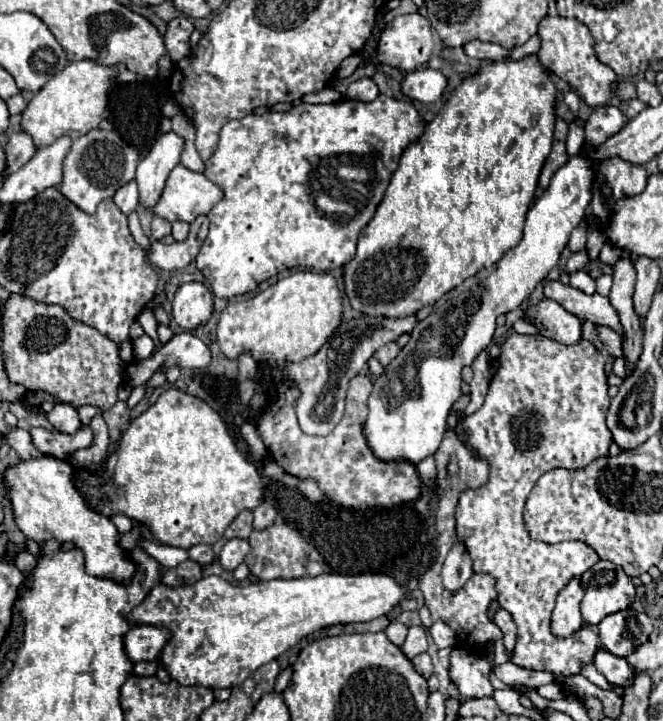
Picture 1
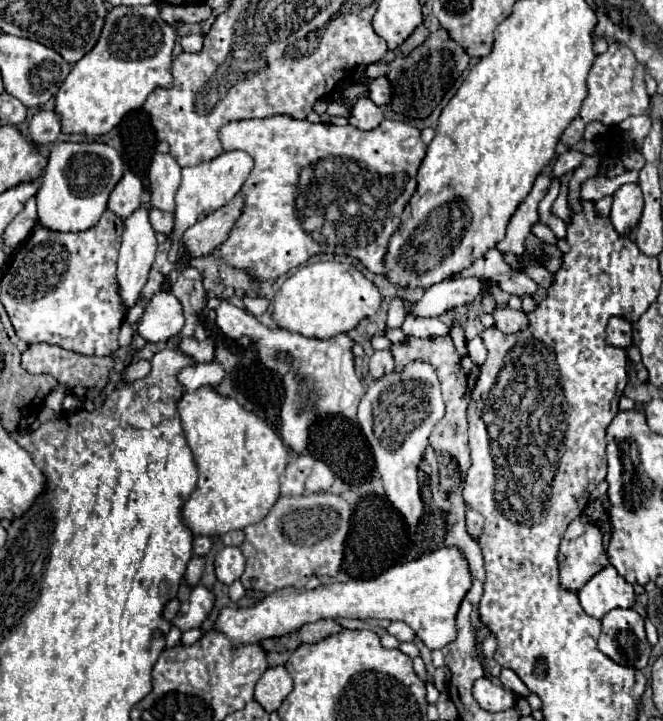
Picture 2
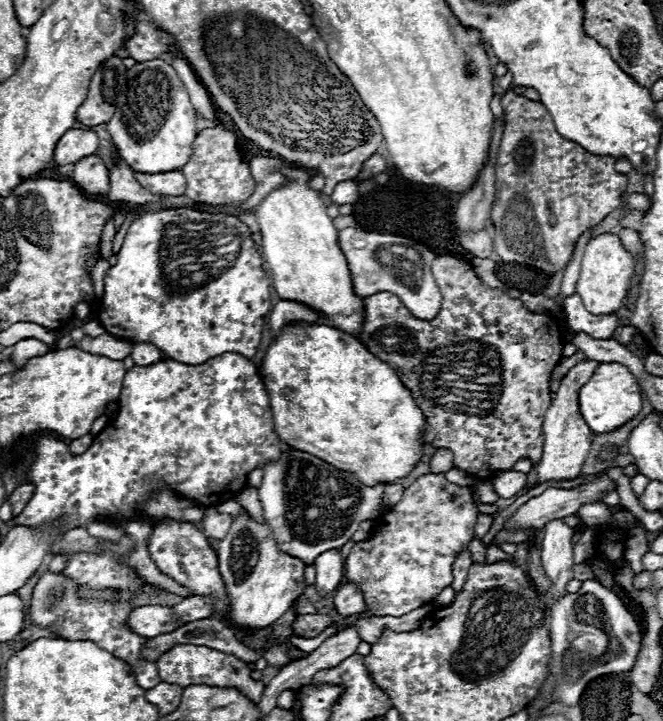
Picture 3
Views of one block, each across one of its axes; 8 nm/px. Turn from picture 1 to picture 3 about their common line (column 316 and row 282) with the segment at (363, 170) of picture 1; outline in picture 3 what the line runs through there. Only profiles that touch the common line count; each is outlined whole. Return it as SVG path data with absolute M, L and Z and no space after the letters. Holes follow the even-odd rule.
M192 208L160 210L140 216L124 238L116 264L106 272L106 290L98 322L108 334L130 342L150 342L182 364L202 364L224 352L252 358L260 344L270 304L270 280L252 240L250 228L236 216L198 212Z

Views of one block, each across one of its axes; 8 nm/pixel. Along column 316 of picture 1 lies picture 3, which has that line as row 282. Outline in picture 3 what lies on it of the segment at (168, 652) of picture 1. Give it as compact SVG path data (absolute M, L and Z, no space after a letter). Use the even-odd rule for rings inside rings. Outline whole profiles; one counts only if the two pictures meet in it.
M600 234L600 236L588 240L588 244L584 248L580 278L576 282L576 292L580 294L588 312L612 314L620 308L622 300L626 298L632 276L634 276L634 260L624 250L620 238L614 234Z

